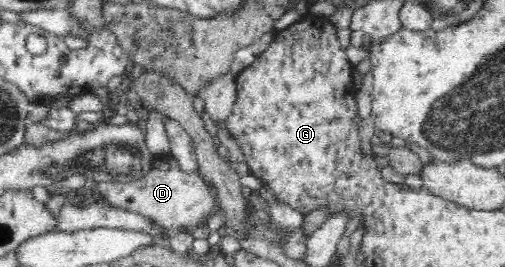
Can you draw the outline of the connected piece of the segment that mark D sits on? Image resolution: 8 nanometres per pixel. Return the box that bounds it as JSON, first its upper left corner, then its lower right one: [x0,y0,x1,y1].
[99,155,219,230]

